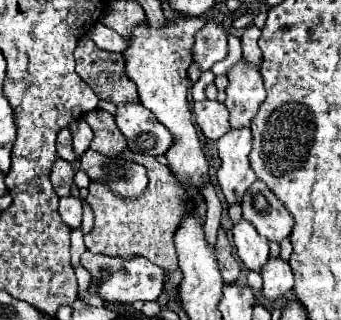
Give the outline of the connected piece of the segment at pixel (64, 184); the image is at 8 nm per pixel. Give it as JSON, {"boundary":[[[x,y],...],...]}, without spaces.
{"boundary":[[[58,158],[54,162],[50,180],[52,180],[52,186],[54,186],[58,196],[70,196],[72,184],[74,184],[74,168],[72,168],[72,164],[62,160],[62,158]]]}

